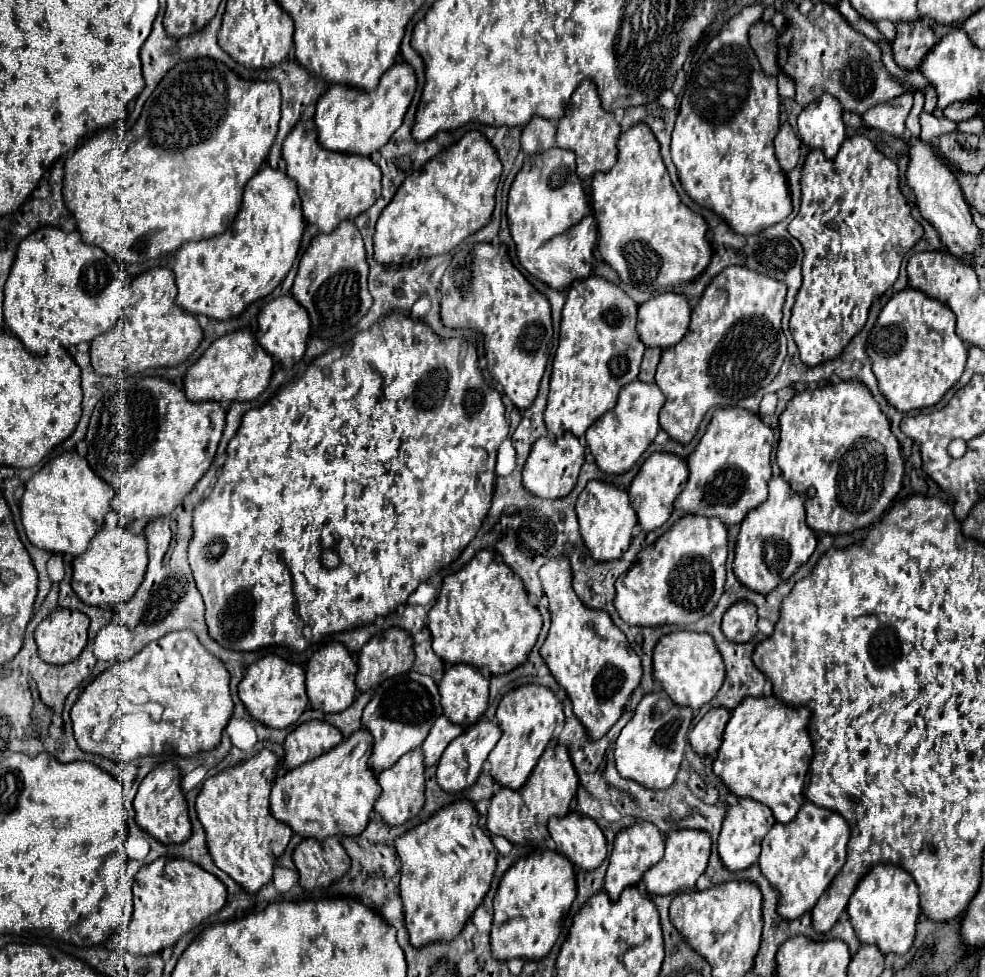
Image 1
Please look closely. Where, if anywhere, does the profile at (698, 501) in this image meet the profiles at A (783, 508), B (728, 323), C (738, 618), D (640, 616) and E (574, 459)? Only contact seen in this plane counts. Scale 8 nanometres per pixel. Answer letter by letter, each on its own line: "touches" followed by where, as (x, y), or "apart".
A: touches (758, 504)
B: touches (726, 407)
C: apart
D: touches (712, 517)
E: apart

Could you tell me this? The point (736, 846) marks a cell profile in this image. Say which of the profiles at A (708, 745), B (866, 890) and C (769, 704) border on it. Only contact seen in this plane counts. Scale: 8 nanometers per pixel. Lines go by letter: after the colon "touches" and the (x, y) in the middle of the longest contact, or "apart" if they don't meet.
A: apart
B: apart
C: touches (763, 804)

